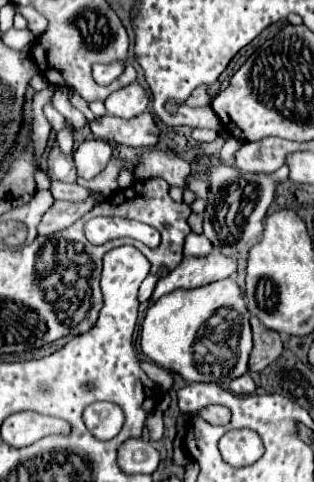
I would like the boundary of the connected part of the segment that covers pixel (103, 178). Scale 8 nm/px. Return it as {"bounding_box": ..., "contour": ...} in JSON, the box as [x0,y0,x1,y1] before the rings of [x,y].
{"bounding_box":[77,157,133,197],"contour":[[[113,157],[113,159],[109,161],[109,165],[107,165],[97,177],[93,177],[93,179],[89,179],[89,181],[77,177],[77,183],[83,185],[83,187],[89,187],[91,191],[101,191],[103,195],[109,197],[113,191],[119,189],[117,183],[115,183],[115,179],[117,179],[121,167],[129,167],[129,169],[133,171],[133,163],[125,163],[123,159],[115,159],[115,157]]]}

